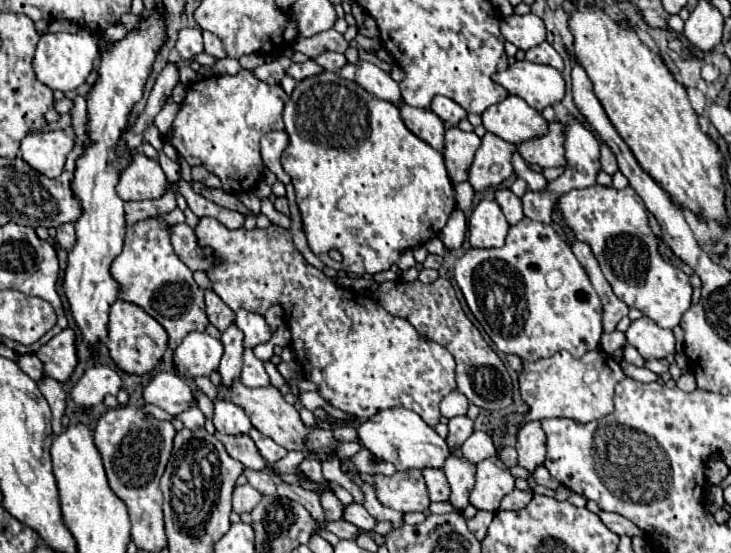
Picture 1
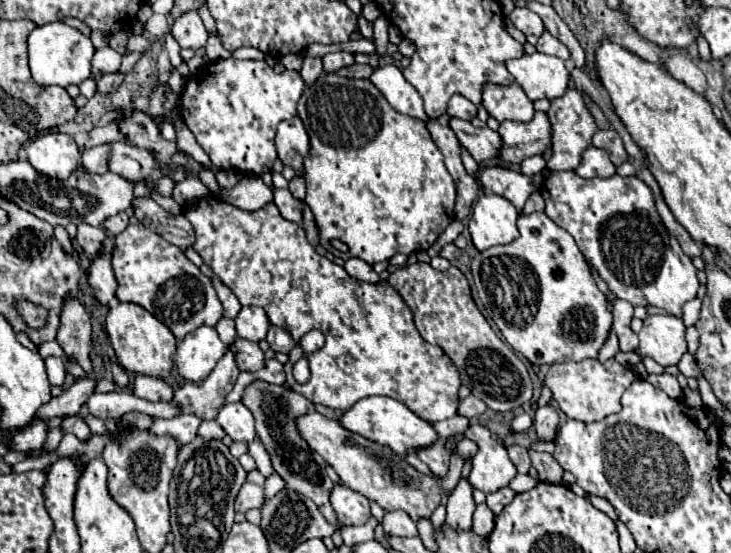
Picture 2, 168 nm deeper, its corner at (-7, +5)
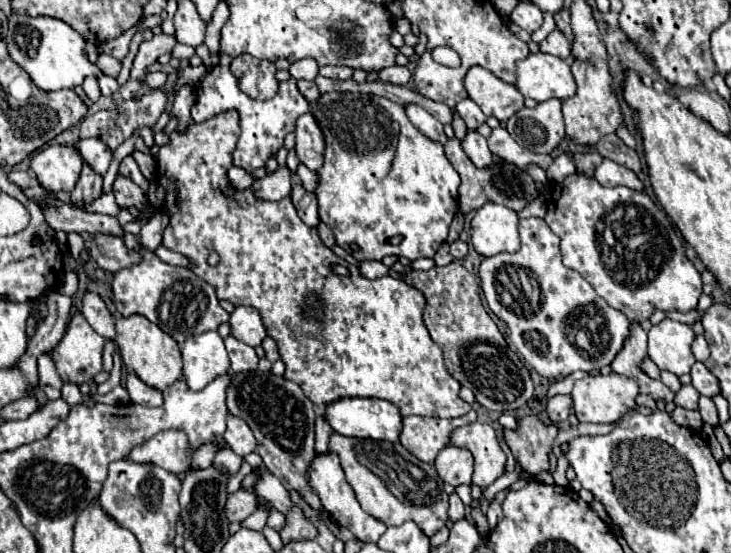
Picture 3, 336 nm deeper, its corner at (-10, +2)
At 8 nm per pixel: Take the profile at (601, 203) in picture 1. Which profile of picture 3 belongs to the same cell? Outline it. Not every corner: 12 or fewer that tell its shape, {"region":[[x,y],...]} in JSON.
{"region":[[577,173],[545,221],[563,263],[637,323],[701,275],[647,193]]}

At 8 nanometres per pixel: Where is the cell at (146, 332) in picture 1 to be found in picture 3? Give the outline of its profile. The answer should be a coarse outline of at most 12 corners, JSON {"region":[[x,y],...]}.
{"region":[[141,315],[121,317],[127,369],[163,391],[181,371],[177,341]]}

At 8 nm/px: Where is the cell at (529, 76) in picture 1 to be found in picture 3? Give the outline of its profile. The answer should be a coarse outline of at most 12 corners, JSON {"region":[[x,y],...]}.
{"region":[[543,51],[517,63],[523,97],[567,99],[577,91],[569,65]]}

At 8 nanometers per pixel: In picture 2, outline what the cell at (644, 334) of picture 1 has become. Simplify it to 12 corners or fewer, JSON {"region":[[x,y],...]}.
{"region":[[648,316],[640,330],[640,356],[662,366],[686,352],[682,318]]}

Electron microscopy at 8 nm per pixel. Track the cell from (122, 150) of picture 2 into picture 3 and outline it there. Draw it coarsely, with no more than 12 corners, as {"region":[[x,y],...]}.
{"region":[[79,139],[83,161],[97,175],[105,175],[111,149],[99,139]]}

